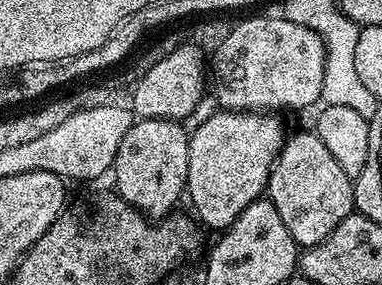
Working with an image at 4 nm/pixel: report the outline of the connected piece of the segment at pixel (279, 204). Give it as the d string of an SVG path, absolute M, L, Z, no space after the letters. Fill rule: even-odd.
M317 131L287 135L280 154L274 160L270 180L266 184L268 199L276 206L288 234L305 250L324 242L344 218L355 215L354 180L340 170L328 146L320 142Z

